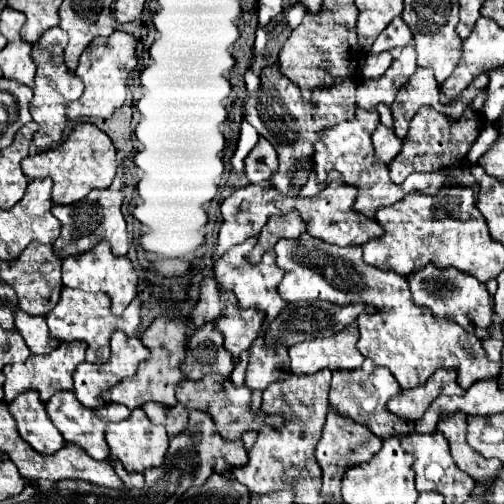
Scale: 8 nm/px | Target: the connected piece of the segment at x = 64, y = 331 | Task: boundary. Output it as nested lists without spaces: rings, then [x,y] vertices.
[[[63,288],[57,306],[47,316],[47,326],[49,326],[49,334],[53,334],[53,338],[57,338],[61,342],[83,340],[87,344],[87,356],[85,356],[87,362],[105,364],[105,360],[109,360],[109,338],[111,338],[111,334],[115,330],[123,330],[123,332],[137,330],[139,312],[141,312],[139,308],[141,308],[141,302],[133,300],[127,306],[127,310],[123,312],[123,316],[113,316],[111,314],[111,300],[105,292],[87,294],[87,292],[81,292],[81,290]]]

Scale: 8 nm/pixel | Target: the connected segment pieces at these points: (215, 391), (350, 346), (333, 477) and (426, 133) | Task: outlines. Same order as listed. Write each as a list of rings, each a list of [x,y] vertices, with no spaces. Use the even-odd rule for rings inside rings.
[[[205,376],[199,382],[181,380],[177,384],[177,404],[173,408],[161,408],[161,412],[163,412],[161,416],[149,416],[149,418],[153,422],[163,424],[169,436],[177,436],[185,430],[191,410],[201,410],[201,412],[209,414],[213,418],[213,422],[217,424],[217,434],[221,434],[223,440],[237,440],[245,432],[251,432],[251,430],[257,432],[261,428],[261,424],[279,428],[285,422],[283,416],[269,416],[263,412],[253,412],[251,410],[251,390],[245,384],[241,384],[241,388],[237,388],[229,378],[221,378],[221,376]]]
[[[351,326],[329,338],[305,340],[289,348],[291,372],[297,376],[315,374],[323,368],[329,370],[355,370],[363,364],[363,356],[357,350],[359,330]]]
[[[328,410],[321,440],[315,450],[316,460],[323,470],[321,492],[331,494],[331,496],[341,496],[341,478],[343,478],[347,466],[367,462],[373,454],[377,454],[381,444],[383,444],[383,440],[373,436],[363,424],[357,424],[353,420],[345,420],[335,410]]]
[[[421,108],[409,124],[409,132],[403,138],[403,148],[389,164],[389,174],[395,184],[401,184],[411,172],[437,172],[447,166],[457,166],[465,154],[469,152],[471,144],[477,140],[483,128],[481,116],[475,112],[465,112],[457,124],[449,124],[449,120],[435,112],[433,108]]]

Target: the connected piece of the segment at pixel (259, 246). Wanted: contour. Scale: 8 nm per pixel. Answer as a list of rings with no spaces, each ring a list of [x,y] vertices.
[[[297,210],[291,212],[291,214],[287,214],[287,216],[283,216],[283,218],[273,216],[265,224],[265,228],[259,234],[259,240],[255,244],[255,250],[249,252],[247,258],[251,260],[251,264],[257,264],[265,252],[273,250],[273,246],[277,244],[279,238],[295,238],[301,232],[305,232],[305,222],[301,220],[301,216],[299,216]]]

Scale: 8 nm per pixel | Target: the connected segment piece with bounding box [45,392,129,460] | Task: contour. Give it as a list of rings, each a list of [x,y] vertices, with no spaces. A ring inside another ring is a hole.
[[[73,392],[53,394],[53,398],[47,402],[45,408],[47,408],[51,422],[65,438],[65,442],[81,446],[95,460],[107,460],[107,456],[109,456],[109,446],[105,442],[105,426],[111,422],[121,422],[129,416],[129,408],[125,408],[121,404],[109,404],[109,406],[103,406],[97,410],[87,410],[83,404],[79,404],[79,400],[75,398]]]

